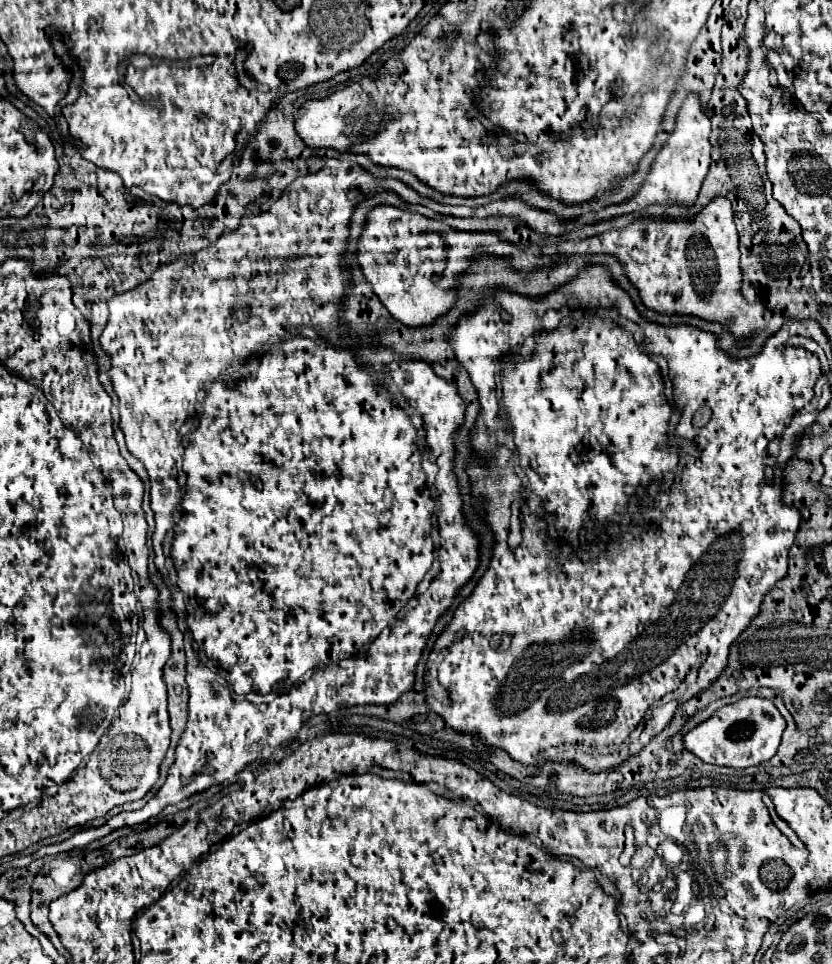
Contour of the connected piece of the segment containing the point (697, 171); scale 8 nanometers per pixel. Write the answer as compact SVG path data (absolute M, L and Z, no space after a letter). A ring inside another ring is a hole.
M687 96L677 122L675 122L675 130L669 134L667 144L663 146L663 150L657 154L651 172L647 176L645 186L639 190L639 194L619 206L609 206L607 210L599 210L593 214L583 216L583 224L595 224L601 220L609 220L609 218L617 218L623 214L631 214L637 212L649 204L677 204L677 206L693 206L697 202L701 184L707 176L711 158L709 158L709 132L711 132L711 124L709 118L705 116L705 112L701 110L701 104L697 104L695 96Z

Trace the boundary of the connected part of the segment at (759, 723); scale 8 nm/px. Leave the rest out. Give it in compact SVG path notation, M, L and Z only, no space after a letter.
M741 698L733 704L719 708L711 718L697 724L683 736L683 746L707 764L749 768L771 760L779 748L785 720L771 700L765 698Z

